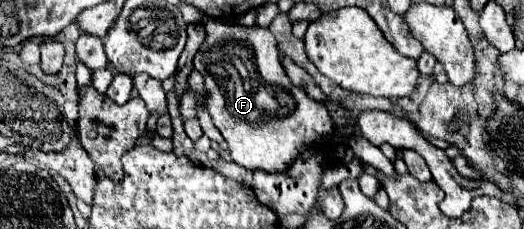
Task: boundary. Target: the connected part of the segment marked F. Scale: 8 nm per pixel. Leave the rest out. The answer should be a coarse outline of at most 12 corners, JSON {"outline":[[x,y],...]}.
{"outline":[[206,19],[194,57],[236,165],[284,173],[334,133],[268,29]]}

